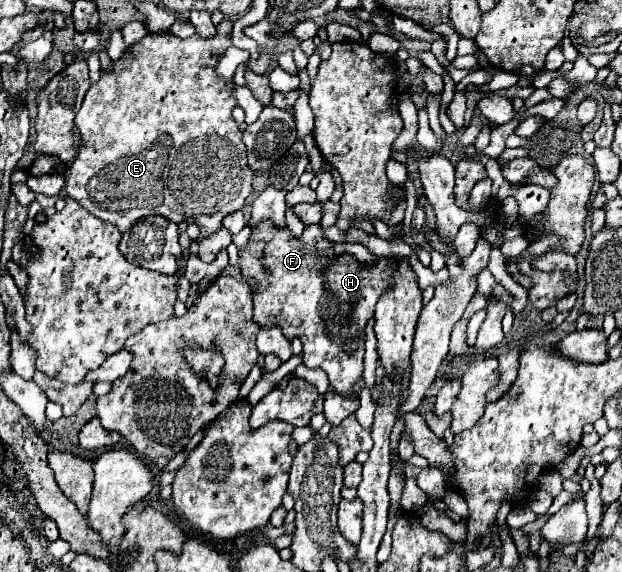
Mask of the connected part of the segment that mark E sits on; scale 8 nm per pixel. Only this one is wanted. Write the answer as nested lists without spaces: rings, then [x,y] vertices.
[[[224,18],[220,24],[218,24],[218,34],[214,38],[186,38],[186,40],[180,40],[176,38],[174,34],[170,32],[160,32],[160,34],[148,34],[144,36],[138,44],[130,46],[120,60],[114,62],[112,66],[112,72],[102,72],[100,76],[100,82],[98,84],[92,84],[84,102],[82,102],[82,108],[78,110],[76,114],[76,126],[80,128],[80,134],[82,134],[82,146],[80,146],[80,152],[76,156],[76,160],[72,162],[72,176],[70,176],[70,168],[68,168],[68,174],[66,174],[66,186],[64,186],[64,192],[66,196],[74,198],[80,206],[84,206],[88,212],[92,212],[94,216],[98,216],[100,220],[104,222],[110,222],[114,224],[118,230],[128,230],[128,226],[132,226],[136,220],[144,218],[144,216],[150,216],[150,214],[160,214],[176,224],[180,222],[192,222],[200,228],[202,236],[210,236],[214,234],[216,230],[222,228],[222,220],[236,212],[236,210],[242,210],[246,198],[250,196],[250,188],[252,188],[252,168],[248,166],[248,156],[246,156],[246,146],[242,142],[242,130],[238,128],[236,120],[232,118],[232,108],[236,106],[236,100],[232,96],[232,88],[226,86],[224,82],[220,82],[214,74],[214,66],[220,58],[220,54],[230,46],[228,42],[228,34],[232,30],[232,18]]]

